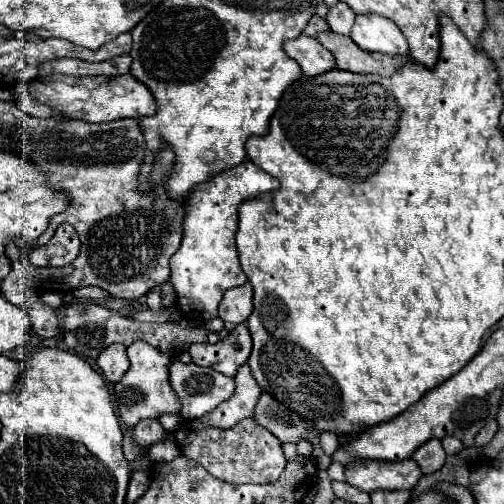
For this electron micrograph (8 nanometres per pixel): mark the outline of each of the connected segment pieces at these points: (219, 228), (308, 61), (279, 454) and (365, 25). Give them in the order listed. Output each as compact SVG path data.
M243 162L233 166L209 182L201 182L193 188L185 202L183 220L183 240L179 250L171 256L171 286L177 294L177 306L181 312L193 314L203 322L217 316L219 302L225 290L241 286L247 282L245 272L239 266L239 256L235 248L239 204L279 188L279 180L257 168L253 162Z
M299 36L295 40L287 40L283 44L283 50L299 62L301 70L305 76L317 76L321 72L327 72L335 68L333 54L323 48L315 38L309 36Z
M251 416L241 420L241 424L235 424L235 428L231 430L207 428L199 420L183 420L179 430L175 432L175 442L181 454L205 466L205 470L211 476L217 476L219 480L231 482L231 484L273 482L279 478L279 474L285 470L285 464L287 464L277 436L257 426Z
M363 14L355 18L351 40L367 52L381 54L407 54L407 40L399 26L379 14Z

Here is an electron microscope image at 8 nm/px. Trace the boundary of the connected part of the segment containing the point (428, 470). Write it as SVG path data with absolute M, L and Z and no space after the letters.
M427 440L421 448L417 448L417 452L413 452L411 458L419 464L423 474L433 474L443 466L445 452L439 440Z

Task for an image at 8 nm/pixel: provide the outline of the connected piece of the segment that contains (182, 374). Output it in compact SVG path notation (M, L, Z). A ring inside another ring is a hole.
M175 360L169 372L171 386L183 402L183 418L201 418L217 404L229 400L235 392L235 380L215 372L213 368L203 368L193 362L183 364Z

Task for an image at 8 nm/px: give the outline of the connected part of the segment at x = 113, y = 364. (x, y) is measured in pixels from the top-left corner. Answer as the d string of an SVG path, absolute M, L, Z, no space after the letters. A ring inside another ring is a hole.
M113 344L113 346L105 348L105 350L99 354L97 364L99 364L99 368L103 370L103 376L105 376L109 382L117 384L117 382L125 376L125 372L129 370L129 358L127 358L127 354L125 354L125 346L123 346L123 344Z

